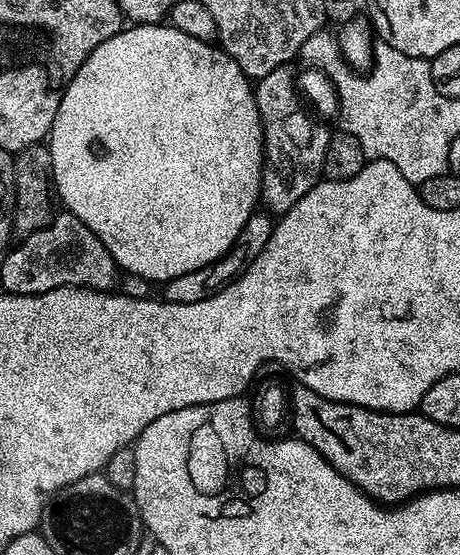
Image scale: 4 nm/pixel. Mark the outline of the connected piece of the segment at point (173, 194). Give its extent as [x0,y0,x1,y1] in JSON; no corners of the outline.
[48,22,262,282]

